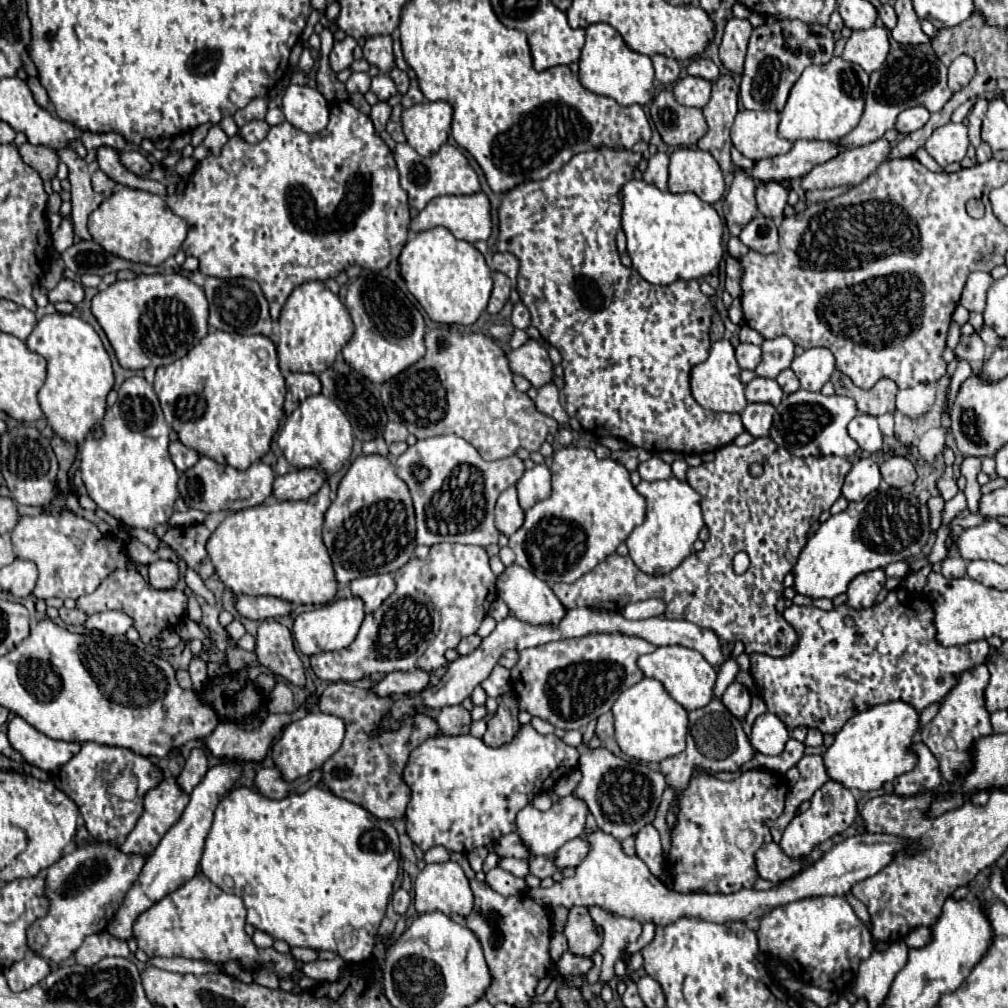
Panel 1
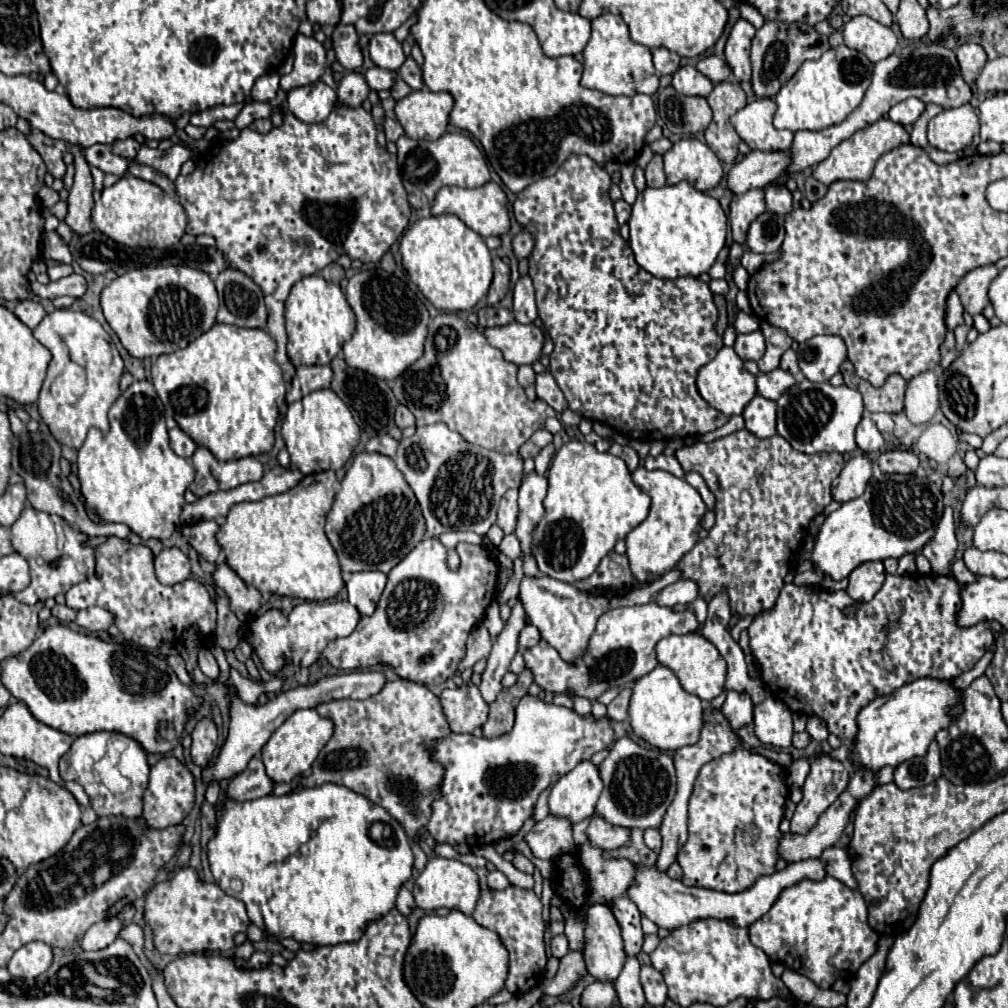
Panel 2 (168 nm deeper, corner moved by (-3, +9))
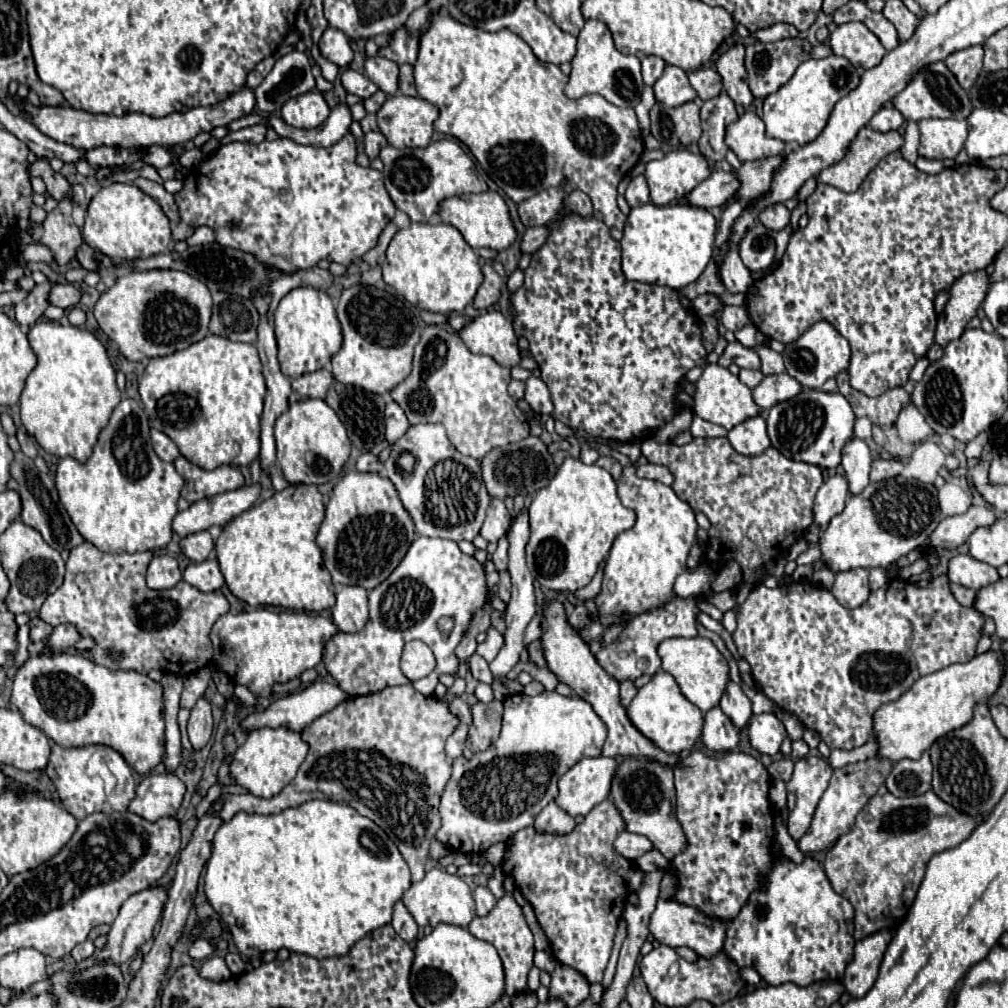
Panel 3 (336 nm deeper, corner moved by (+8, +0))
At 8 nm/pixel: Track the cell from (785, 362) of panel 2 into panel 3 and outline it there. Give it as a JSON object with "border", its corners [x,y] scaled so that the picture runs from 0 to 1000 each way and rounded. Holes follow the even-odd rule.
{"border":[[[755,342],[751,346],[751,350],[755,354],[755,368],[757,368],[757,372],[769,372],[769,370],[777,370],[779,368],[777,354],[771,348],[767,348],[765,344]]]}

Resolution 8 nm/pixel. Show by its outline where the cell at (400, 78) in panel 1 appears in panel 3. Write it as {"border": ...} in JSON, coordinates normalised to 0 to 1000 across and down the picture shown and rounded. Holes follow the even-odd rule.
{"border":[[[398,64],[396,66],[396,92],[412,96],[412,82],[410,82],[410,66],[408,64]]]}

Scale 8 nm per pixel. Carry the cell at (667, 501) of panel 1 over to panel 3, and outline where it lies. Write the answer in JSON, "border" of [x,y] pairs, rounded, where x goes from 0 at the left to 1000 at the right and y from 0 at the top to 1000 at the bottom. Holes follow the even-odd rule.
{"border":[[[622,461],[622,463],[618,463],[616,473],[612,475],[612,487],[614,487],[616,499],[620,503],[626,503],[632,509],[632,517],[624,527],[616,529],[610,535],[606,549],[602,553],[602,561],[600,561],[598,584],[596,584],[596,590],[590,594],[590,598],[594,602],[594,618],[600,620],[600,636],[602,638],[612,634],[612,630],[616,626],[614,618],[618,614],[612,612],[614,608],[620,608],[620,612],[628,612],[638,606],[648,606],[668,594],[668,578],[670,578],[672,570],[676,570],[680,566],[680,555],[684,551],[686,541],[691,537],[689,509],[688,509],[686,501],[682,497],[674,495],[666,483],[652,479],[648,475],[634,475],[630,471],[630,463]]]}

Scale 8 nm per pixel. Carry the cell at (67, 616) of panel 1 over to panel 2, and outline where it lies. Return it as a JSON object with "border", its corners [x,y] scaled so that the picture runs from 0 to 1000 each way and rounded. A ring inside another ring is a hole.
{"border":[[[54,601],[52,603],[52,611],[58,615],[58,617],[71,617],[73,613],[75,613],[75,605],[71,605],[71,603],[67,603],[67,601]]]}

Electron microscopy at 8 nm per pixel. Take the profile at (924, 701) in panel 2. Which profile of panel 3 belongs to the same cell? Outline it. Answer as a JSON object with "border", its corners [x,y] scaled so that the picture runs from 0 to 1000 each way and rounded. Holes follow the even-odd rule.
{"border":[[[989,646],[965,652],[961,658],[947,658],[934,666],[914,672],[892,693],[874,699],[866,707],[866,727],[872,737],[870,751],[890,757],[894,753],[912,753],[932,731],[955,721],[965,711],[965,701],[977,697],[989,684],[995,670],[995,652]]]}

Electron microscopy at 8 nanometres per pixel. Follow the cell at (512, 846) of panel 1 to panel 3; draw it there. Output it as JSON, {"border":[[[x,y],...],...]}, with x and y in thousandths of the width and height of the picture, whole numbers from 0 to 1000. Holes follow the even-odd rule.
{"border":[[[545,797],[531,813],[531,824],[533,826],[566,826],[570,822],[570,813],[561,809],[551,797]]]}

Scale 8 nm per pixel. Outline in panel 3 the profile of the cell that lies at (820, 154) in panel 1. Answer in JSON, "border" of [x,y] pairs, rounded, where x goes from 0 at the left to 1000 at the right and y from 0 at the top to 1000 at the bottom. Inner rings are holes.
{"border":[[[707,170],[682,193],[682,199],[697,207],[717,205],[731,193],[733,186],[735,180],[731,176],[731,170]]]}

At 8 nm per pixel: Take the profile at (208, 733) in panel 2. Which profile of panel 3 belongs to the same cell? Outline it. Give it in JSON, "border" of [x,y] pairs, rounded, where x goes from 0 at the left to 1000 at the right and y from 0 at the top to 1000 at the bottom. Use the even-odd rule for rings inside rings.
{"border":[[[201,691],[189,703],[189,711],[188,711],[188,717],[186,717],[186,727],[188,727],[188,735],[189,735],[193,745],[201,743],[205,739],[205,735],[209,733],[211,711],[209,711],[209,701]]]}

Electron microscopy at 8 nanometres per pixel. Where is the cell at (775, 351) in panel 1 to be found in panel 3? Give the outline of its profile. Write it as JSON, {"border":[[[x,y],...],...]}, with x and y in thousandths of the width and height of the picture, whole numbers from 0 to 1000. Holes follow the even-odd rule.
{"border":[[[735,366],[735,370],[733,370],[733,376],[741,382],[741,384],[749,384],[749,382],[753,382],[753,378],[757,376],[757,370],[755,368],[747,368],[747,366]]]}

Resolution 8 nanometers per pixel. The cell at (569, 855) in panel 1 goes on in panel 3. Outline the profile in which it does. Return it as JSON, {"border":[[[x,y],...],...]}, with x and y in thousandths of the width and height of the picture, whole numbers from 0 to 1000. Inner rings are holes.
{"border":[[[622,824],[614,826],[612,832],[610,832],[610,836],[608,836],[610,846],[614,846],[616,850],[620,850],[624,854],[628,854],[628,852],[632,852],[632,848],[638,848],[640,844],[644,844],[644,840],[648,840],[644,836],[644,832],[640,832],[638,828],[622,826]]]}

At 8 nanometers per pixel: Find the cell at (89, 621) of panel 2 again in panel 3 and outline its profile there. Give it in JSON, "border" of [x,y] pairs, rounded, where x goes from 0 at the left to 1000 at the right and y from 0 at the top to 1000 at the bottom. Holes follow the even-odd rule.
{"border":[[[63,618],[63,620],[57,620],[57,622],[53,624],[53,630],[49,632],[49,640],[51,640],[53,644],[57,644],[57,646],[64,646],[64,644],[72,642],[78,634],[80,634],[78,626],[76,626],[72,620]]]}

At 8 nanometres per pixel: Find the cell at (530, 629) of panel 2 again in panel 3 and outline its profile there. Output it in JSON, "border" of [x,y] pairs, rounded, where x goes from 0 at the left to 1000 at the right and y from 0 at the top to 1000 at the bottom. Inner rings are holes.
{"border":[[[533,608],[533,610],[527,614],[525,622],[523,622],[521,628],[519,628],[519,638],[525,640],[525,638],[533,636],[535,632],[537,632],[537,608]]]}

